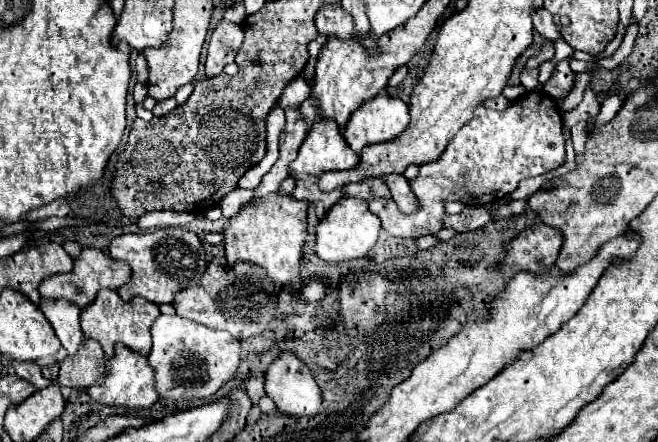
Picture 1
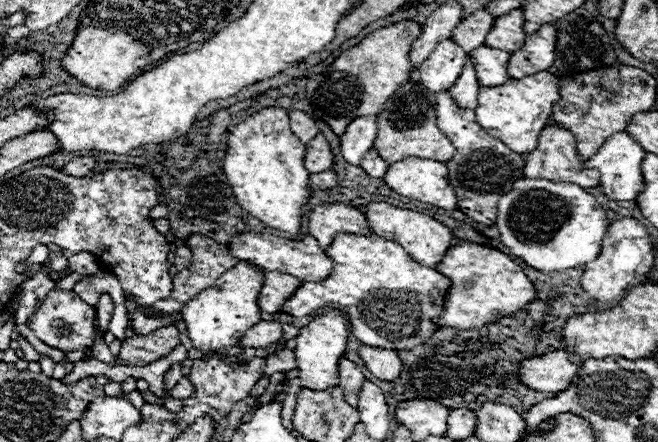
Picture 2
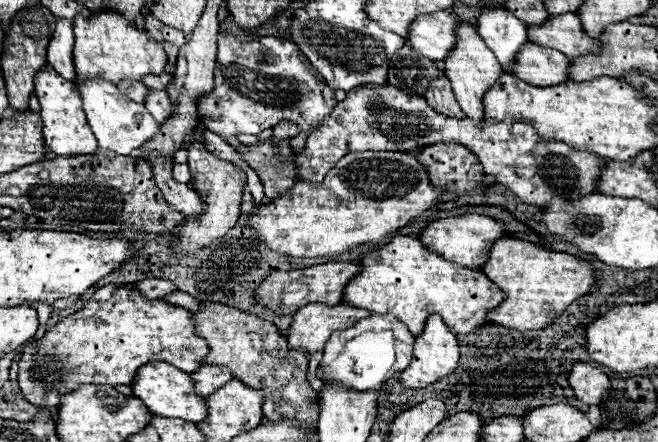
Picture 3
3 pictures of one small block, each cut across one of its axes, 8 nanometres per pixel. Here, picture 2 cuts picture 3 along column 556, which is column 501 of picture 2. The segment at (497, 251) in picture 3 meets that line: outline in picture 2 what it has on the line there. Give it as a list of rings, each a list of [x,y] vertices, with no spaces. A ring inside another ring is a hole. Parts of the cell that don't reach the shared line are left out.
[[[456,242],[446,250],[444,260],[434,268],[452,282],[446,294],[446,302],[442,306],[442,314],[434,320],[440,326],[458,330],[468,330],[476,326],[480,328],[488,322],[494,322],[496,318],[504,318],[522,310],[528,302],[536,298],[536,288],[526,278],[524,270],[508,254],[496,248],[472,242]]]

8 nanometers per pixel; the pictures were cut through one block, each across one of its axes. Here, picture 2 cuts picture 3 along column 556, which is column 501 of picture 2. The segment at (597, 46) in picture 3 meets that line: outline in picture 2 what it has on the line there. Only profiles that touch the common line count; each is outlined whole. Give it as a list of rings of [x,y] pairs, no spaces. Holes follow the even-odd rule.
[[[514,10],[506,16],[500,16],[494,26],[490,28],[490,34],[484,40],[484,46],[488,48],[496,48],[496,50],[504,50],[504,52],[516,52],[518,48],[522,48],[526,34],[522,30],[524,18],[520,10]]]

